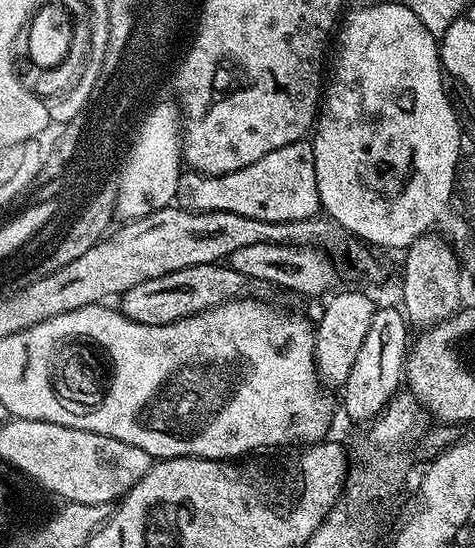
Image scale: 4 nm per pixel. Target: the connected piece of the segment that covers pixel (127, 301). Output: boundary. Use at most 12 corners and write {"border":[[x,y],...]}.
{"border":[[225,263],[188,266],[123,292],[132,322],[164,326],[241,297]]}

